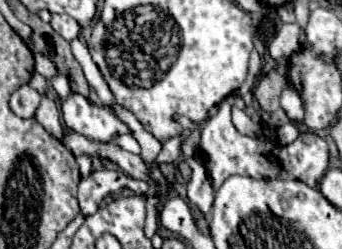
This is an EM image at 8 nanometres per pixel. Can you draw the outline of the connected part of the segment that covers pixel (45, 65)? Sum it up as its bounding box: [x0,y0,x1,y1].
[35,54,59,80]

